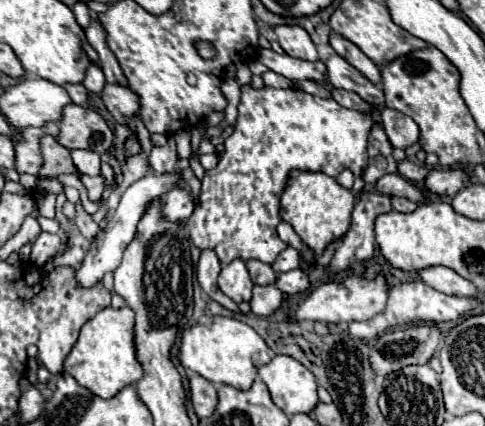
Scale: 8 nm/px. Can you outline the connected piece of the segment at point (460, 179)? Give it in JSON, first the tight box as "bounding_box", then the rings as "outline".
{"bounding_box":[424,168,468,196],"outline":[[[432,168],[430,174],[424,180],[424,190],[436,196],[454,196],[458,190],[462,190],[468,182],[468,170],[442,170]]]}

